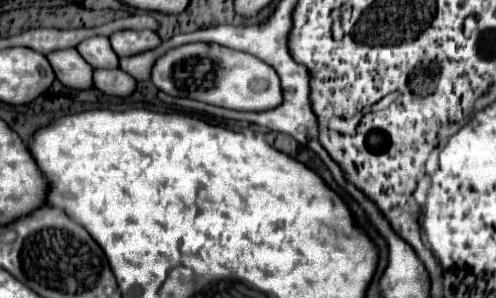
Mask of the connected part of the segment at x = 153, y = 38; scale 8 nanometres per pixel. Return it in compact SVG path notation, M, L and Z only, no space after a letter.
M118 31L110 37L112 49L120 55L138 55L142 51L148 49L156 49L158 43L162 43L162 39L156 35L156 31Z

